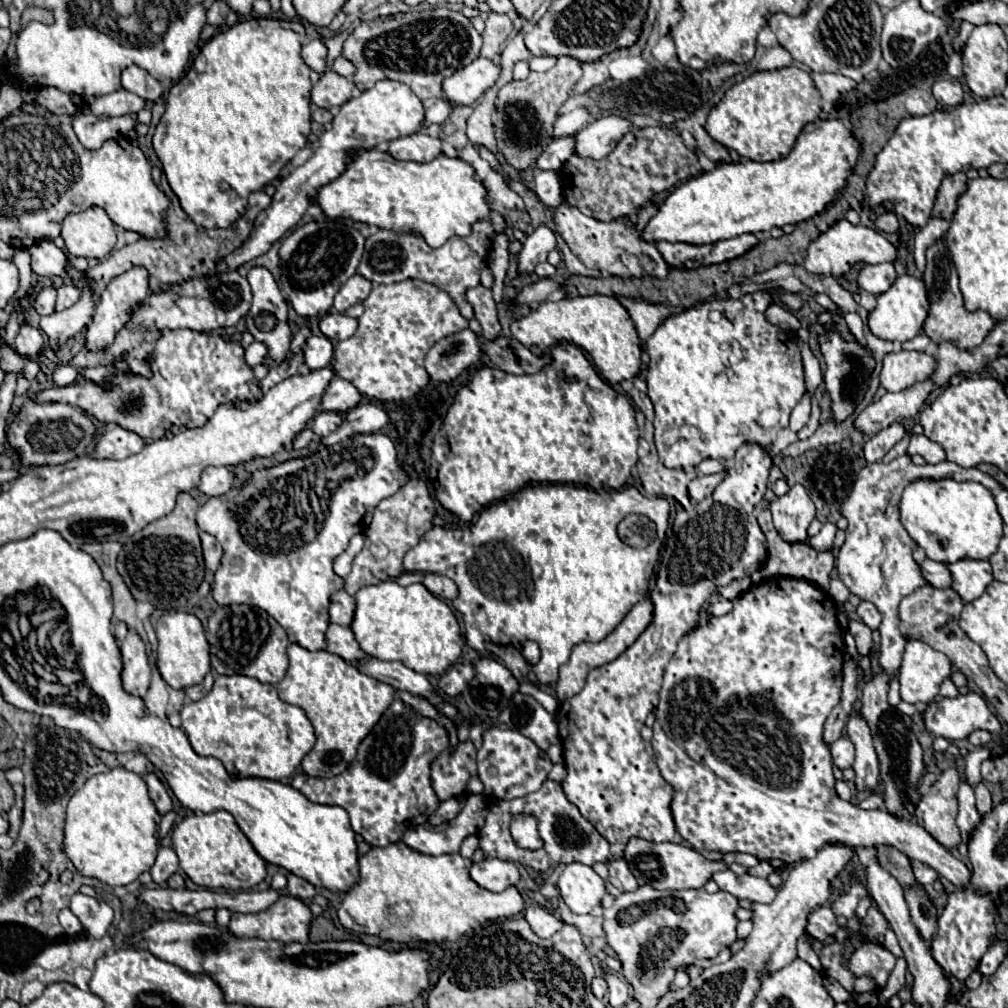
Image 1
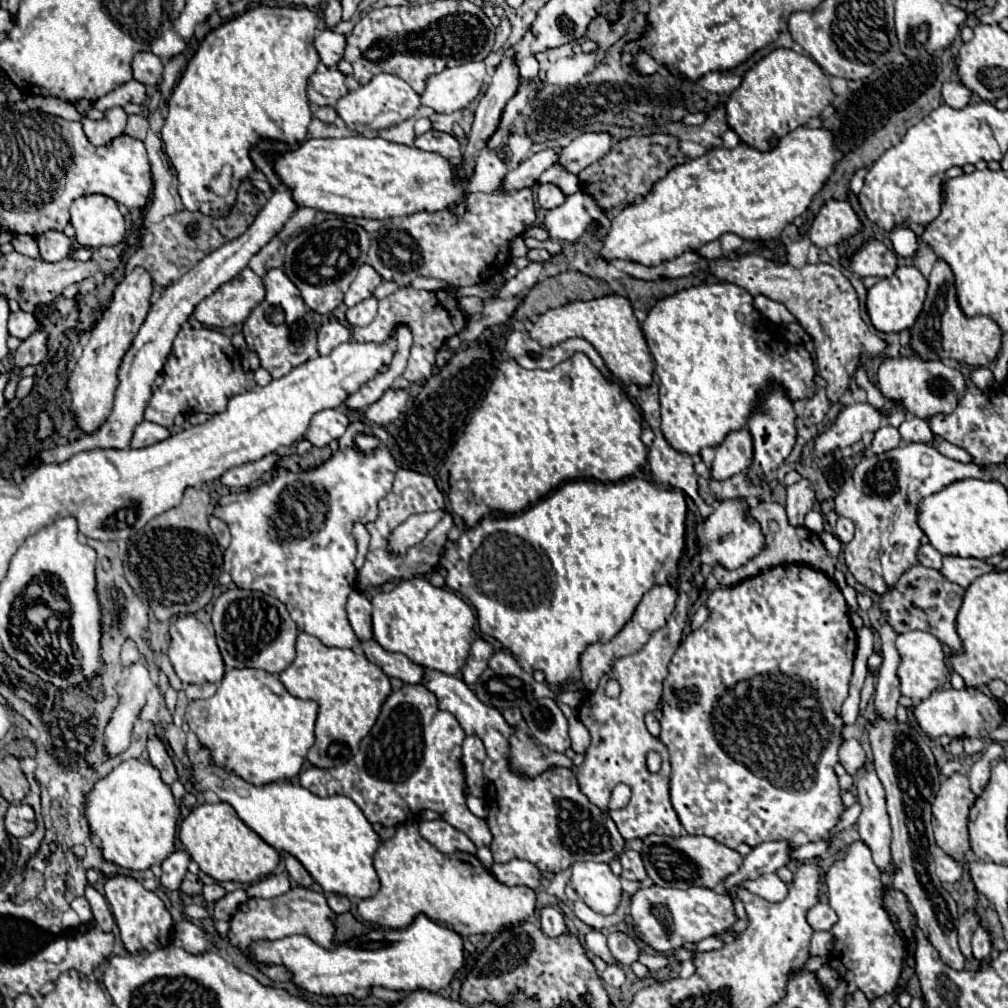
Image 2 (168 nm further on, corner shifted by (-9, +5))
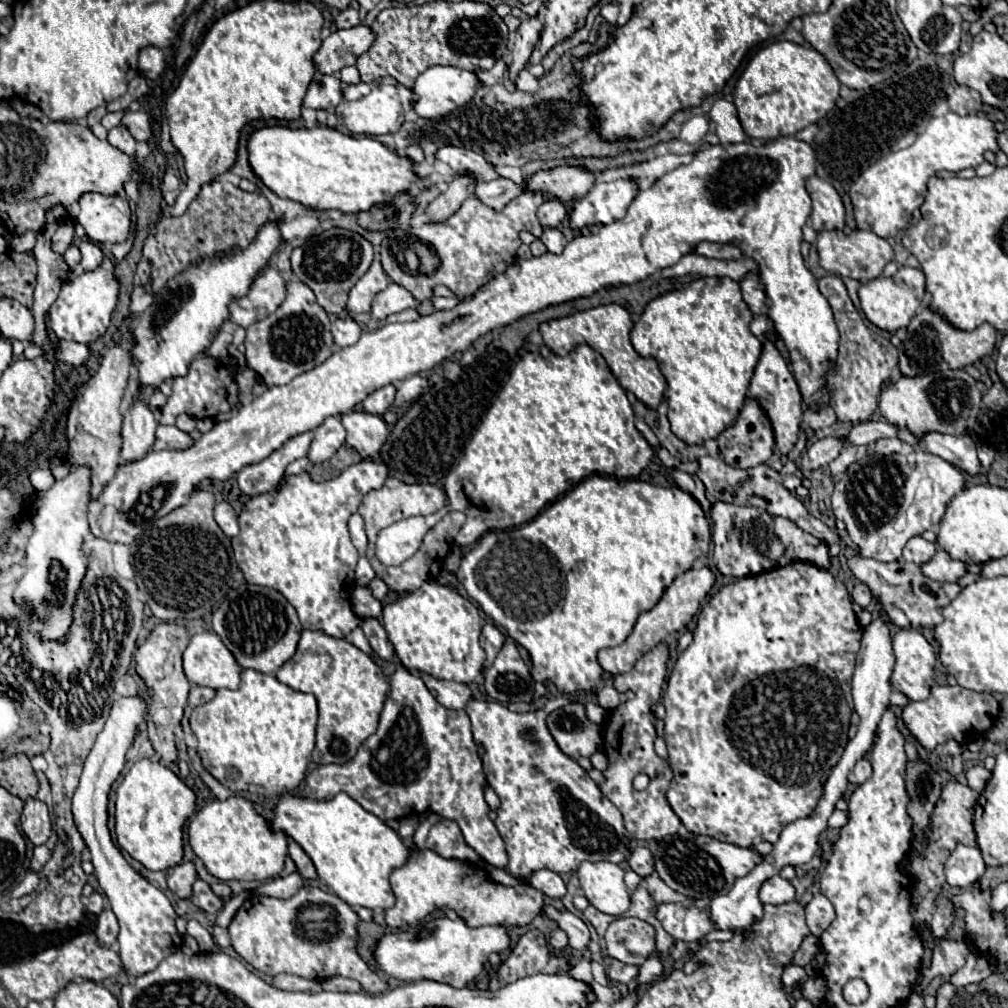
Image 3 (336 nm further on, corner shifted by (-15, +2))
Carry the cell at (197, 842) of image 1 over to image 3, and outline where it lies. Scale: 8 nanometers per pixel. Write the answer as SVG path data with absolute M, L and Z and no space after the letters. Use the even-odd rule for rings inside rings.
M243 797L211 801L197 811L189 823L189 843L195 855L205 863L207 871L221 881L271 879L283 871L287 857L285 833L273 831L271 823L257 811L255 803Z

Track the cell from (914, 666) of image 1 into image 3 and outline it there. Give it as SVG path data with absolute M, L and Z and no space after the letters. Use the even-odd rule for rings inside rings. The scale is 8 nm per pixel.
M899 629L893 635L895 667L891 687L901 691L911 701L923 701L933 687L933 665L937 661L935 649L919 631Z

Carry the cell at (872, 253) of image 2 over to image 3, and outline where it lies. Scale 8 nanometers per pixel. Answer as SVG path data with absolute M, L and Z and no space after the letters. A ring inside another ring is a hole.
M819 231L817 233L817 253L819 253L819 263L825 271L841 277L853 277L857 281L863 279L875 279L883 273L883 267L893 259L893 249L891 245L877 237L871 231L851 231L849 235L843 235L841 231Z

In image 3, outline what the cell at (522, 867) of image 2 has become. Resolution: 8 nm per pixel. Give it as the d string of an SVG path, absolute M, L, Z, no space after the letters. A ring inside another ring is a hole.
M535 871L531 877L527 877L527 881L531 883L531 887L543 891L547 897L551 899L561 899L567 893L565 881L561 879L561 875L553 873L553 871Z

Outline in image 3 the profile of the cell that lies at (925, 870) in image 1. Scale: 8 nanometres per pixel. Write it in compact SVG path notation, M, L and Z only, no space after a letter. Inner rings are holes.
M957 845L945 863L945 877L949 885L971 887L985 873L985 861L979 847Z

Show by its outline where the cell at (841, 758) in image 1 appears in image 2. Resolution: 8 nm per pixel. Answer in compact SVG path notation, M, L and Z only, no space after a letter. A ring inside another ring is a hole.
M845 740L839 748L839 762L851 776L857 776L857 772L865 766L865 750L863 750L861 742Z

